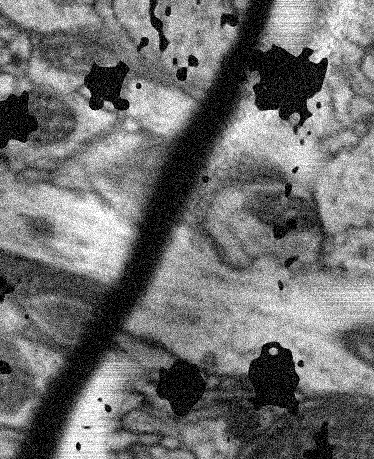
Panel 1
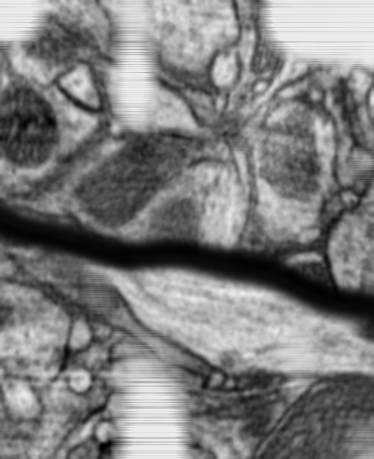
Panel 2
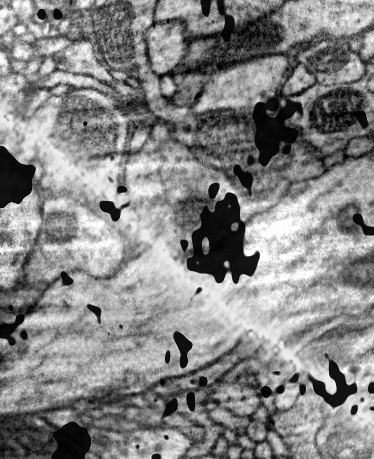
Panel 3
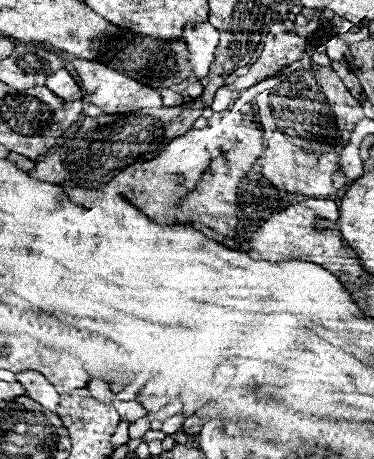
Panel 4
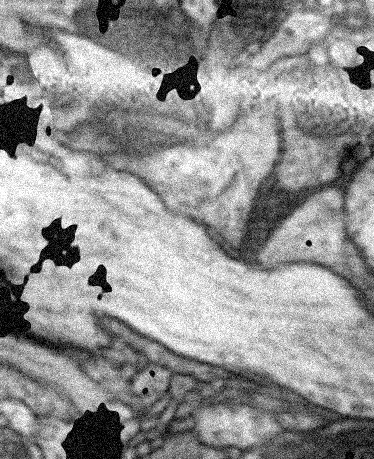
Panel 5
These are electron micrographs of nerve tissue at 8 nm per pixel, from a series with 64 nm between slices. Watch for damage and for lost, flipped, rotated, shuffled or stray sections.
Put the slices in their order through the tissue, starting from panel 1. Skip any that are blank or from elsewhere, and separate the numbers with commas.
1, 2, 3, 4, 5

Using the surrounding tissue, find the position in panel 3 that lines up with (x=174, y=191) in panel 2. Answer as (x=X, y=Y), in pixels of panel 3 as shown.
(x=208, y=171)

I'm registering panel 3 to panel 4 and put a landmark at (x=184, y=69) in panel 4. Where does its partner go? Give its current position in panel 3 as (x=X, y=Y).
(x=183, y=63)

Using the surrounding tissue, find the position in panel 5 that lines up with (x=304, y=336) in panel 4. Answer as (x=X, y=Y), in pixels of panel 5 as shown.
(x=310, y=338)

